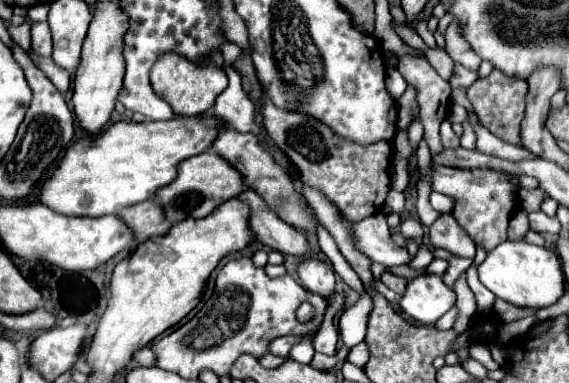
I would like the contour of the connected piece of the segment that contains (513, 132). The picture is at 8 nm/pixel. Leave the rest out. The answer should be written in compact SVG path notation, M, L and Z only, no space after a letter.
M492 70L486 78L476 80L468 88L468 100L472 102L474 112L478 114L478 120L482 126L486 126L492 134L496 134L500 140L520 146L520 122L524 118L524 96L528 94L528 84L524 80L506 78L502 72Z

